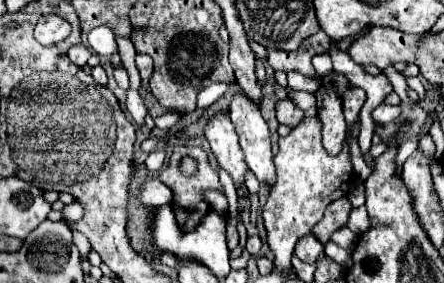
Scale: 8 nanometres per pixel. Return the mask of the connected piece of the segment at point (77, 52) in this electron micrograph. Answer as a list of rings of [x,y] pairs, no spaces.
[[[75,45],[75,47],[69,49],[69,59],[71,59],[71,63],[75,63],[77,67],[83,67],[89,57],[91,57],[91,53],[89,53],[89,49],[87,49],[85,45]]]

